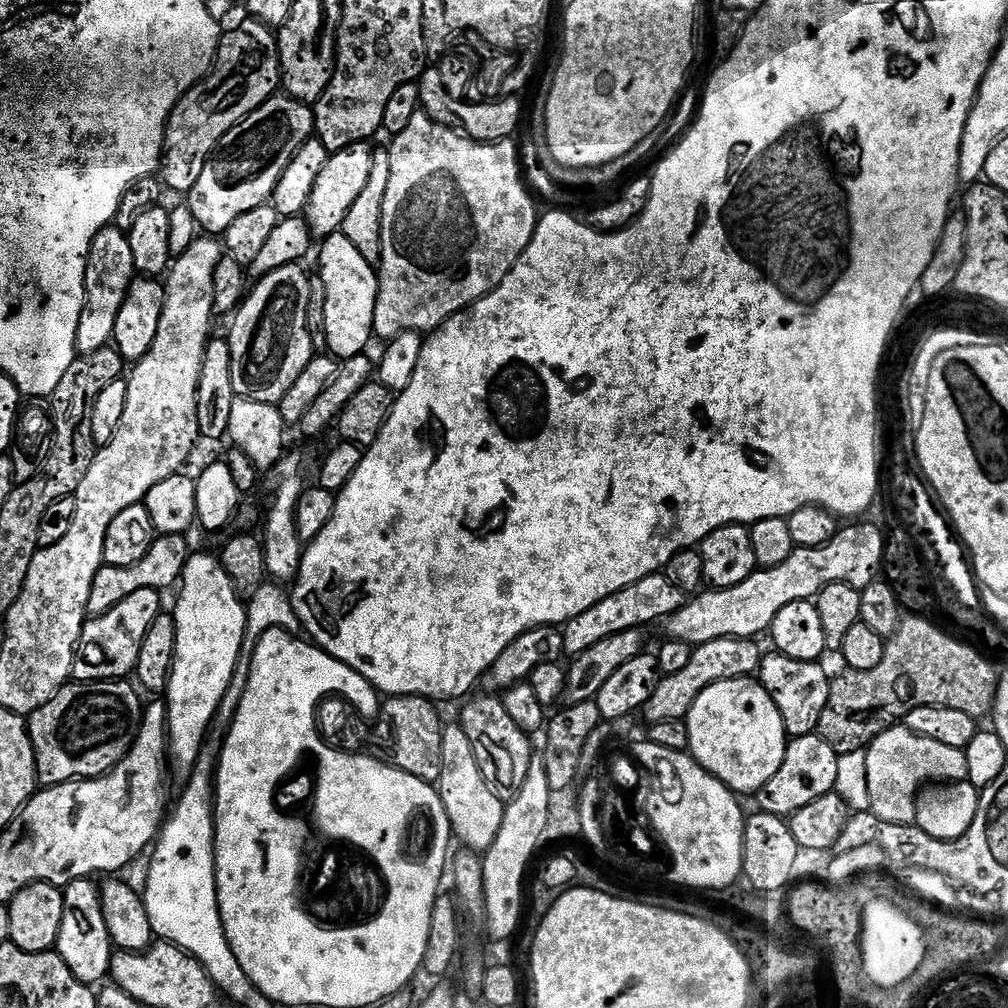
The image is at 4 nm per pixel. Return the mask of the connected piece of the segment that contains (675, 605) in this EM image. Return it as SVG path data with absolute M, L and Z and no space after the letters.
M666 574L647 576L598 602L598 606L590 606L586 614L578 614L578 618L569 620L563 625L564 651L569 657L582 654L582 650L590 650L590 646L602 642L602 638L610 638L610 634L622 634L622 630L631 628L643 629L644 624L652 624L655 620L667 621L686 603L686 593Z

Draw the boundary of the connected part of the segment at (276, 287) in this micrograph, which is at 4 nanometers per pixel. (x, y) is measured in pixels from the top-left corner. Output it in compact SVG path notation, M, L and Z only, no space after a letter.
M287 264L270 274L259 277L255 281L256 285L253 288L251 285L250 291L243 297L242 303L231 317L232 333L227 333L226 339L230 346L232 381L237 397L279 405L286 390L294 386L298 374L302 374L302 370L306 370L306 366L312 360L314 349L310 330L306 330L306 314L310 306L312 280L302 269L300 264Z

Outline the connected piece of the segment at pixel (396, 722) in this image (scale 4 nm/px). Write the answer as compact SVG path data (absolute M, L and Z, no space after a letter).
M389 696L381 703L380 719L374 729L376 744L391 764L431 785L444 772L444 728L436 708L426 696Z

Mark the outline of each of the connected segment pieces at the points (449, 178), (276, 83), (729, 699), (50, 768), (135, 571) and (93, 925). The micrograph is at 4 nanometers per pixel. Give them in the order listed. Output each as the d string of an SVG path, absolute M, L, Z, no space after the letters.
M423 110L416 112L414 118L406 125L402 134L391 137L392 145L386 148L390 158L390 182L386 182L386 196L382 198L382 238L380 239L380 263L378 275L380 277L380 293L374 306L373 333L387 342L403 332L419 332L431 334L445 324L454 314L464 308L469 308L486 294L490 294L514 270L518 258L530 246L532 235L536 232L538 211L524 180L520 177L520 160L516 157L515 139L498 140L495 144L483 144L481 140L471 140L470 137L434 122Z
M248 18L245 21L245 24L238 25L233 32L225 31L221 35L220 45L216 47L216 59L212 61L208 73L196 85L189 88L188 93L180 98L168 116L168 123L164 126L164 150L158 169L159 179L167 191L169 188L170 191L181 192L181 194L192 192L202 174L202 166L206 166L206 162L216 151L218 142L222 142L225 134L234 126L238 126L238 122L242 122L242 118L246 118L254 110L258 110L258 106L262 106L262 102L277 95L278 89L281 87L277 33L258 20Z
M756 678L714 682L714 686L698 694L694 706L688 711L686 723L691 759L737 794L755 794L762 786L766 786L766 782L778 774L778 766L782 766L782 758L788 749L790 737L784 728L782 714L778 706L774 706L774 698L770 698L770 694Z
M131 679L123 680L89 680L87 682L69 682L60 689L60 693L54 698L50 698L50 702L46 702L46 706L42 706L34 713L27 717L28 733L32 739L34 746L34 758L36 759L36 778L41 785L51 786L54 784L64 784L68 780L92 780L96 776L105 776L114 765L122 762L122 758L126 758L126 754L130 750L130 746L136 740L136 735L140 729L140 721L144 719L145 705L140 704L141 693L138 691L137 685Z
M157 535L156 541L146 550L146 556L140 562L134 562L134 566L110 566L105 564L94 574L94 586L90 586L90 602L88 603L89 617L106 614L122 598L130 598L137 590L165 590L177 583L184 574L184 567L190 555L187 539L184 536L161 536Z
M85 878L70 881L63 885L62 891L62 926L58 930L54 951L62 958L62 962L66 962L66 966L70 966L70 974L74 974L78 982L89 986L103 985L112 970L114 945L110 930L106 928L106 918L102 914L100 889L91 879Z

